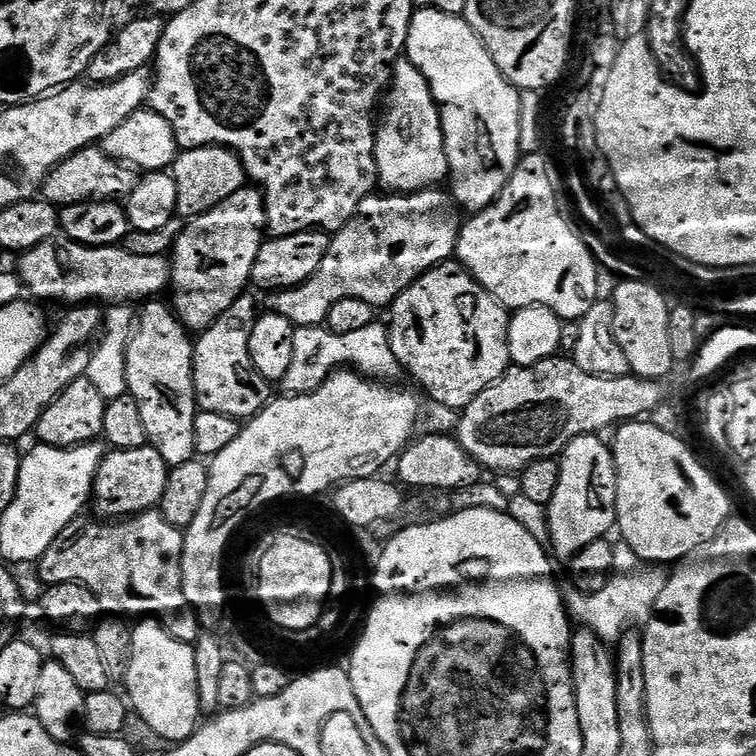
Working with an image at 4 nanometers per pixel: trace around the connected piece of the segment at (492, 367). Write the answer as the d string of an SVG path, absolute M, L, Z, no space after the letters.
M445 262L443 264L435 264L433 268L423 272L405 292L390 305L392 311L392 321L387 321L388 337L390 338L390 346L394 350L394 358L398 358L401 369L405 373L409 372L426 391L433 397L435 403L462 410L470 402L474 402L474 398L478 398L478 394L482 394L482 390L486 390L490 385L497 384L503 378L504 373L510 367L508 358L508 322L510 319L509 309L503 304L499 304L496 299L485 290L475 278L468 273L467 268L459 262Z

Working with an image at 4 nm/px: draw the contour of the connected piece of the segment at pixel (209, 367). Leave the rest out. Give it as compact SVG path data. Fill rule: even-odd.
M251 294L239 296L227 310L218 314L207 330L195 337L192 377L199 411L226 414L244 422L257 416L269 403L269 381L264 380L262 374L254 370L254 362L250 362L250 330L254 330L257 315L255 298Z

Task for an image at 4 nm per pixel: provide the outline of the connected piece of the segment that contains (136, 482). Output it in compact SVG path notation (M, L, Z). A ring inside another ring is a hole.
M150 446L138 450L122 450L117 448L105 455L98 466L98 474L92 483L90 497L91 507L96 507L95 515L108 522L123 520L136 516L139 512L153 511L162 498L162 490L166 490L166 478L169 466Z

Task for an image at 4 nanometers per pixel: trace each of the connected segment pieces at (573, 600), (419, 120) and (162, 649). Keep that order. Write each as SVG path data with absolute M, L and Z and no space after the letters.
M617 543L615 550L616 573L609 578L606 586L602 586L602 590L589 596L575 590L563 593L569 617L577 625L589 628L594 634L598 634L598 638L602 638L609 646L620 641L624 633L633 631L637 626L647 625L656 611L658 594L662 594L669 577L669 573L663 567L653 566L637 558L628 544Z
M406 58L396 61L392 70L392 83L378 116L376 174L379 187L392 194L423 192L426 188L436 188L443 185L440 183L443 180L445 183L450 176L440 108L434 102L424 75Z
M144 618L133 627L130 666L122 684L128 687L126 699L131 711L146 718L146 723L173 745L189 740L200 727L202 713L194 647L170 635L159 619Z

